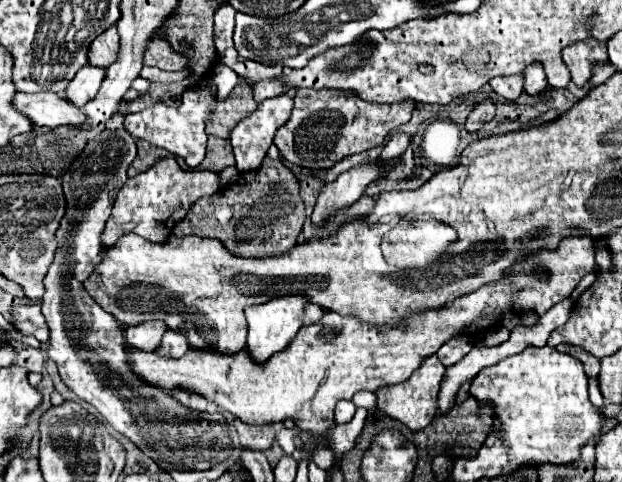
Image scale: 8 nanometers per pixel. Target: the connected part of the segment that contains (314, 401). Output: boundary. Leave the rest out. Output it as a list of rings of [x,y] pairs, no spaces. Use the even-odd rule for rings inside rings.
[[[570,236],[556,248],[528,252],[502,280],[456,298],[446,304],[442,312],[424,312],[420,316],[410,316],[406,322],[388,326],[324,312],[320,322],[302,326],[290,346],[284,352],[274,354],[266,364],[250,360],[246,350],[238,354],[188,350],[178,360],[158,356],[156,352],[128,348],[126,354],[134,356],[134,360],[128,362],[130,368],[148,384],[158,386],[164,392],[176,388],[198,392],[252,426],[280,424],[286,418],[292,418],[302,432],[320,436],[336,424],[334,406],[338,400],[352,400],[356,390],[374,392],[382,386],[408,380],[426,356],[436,354],[450,338],[464,336],[472,326],[480,326],[482,316],[500,320],[506,312],[518,314],[520,310],[532,310],[538,316],[546,314],[554,304],[568,298],[580,278],[592,272],[594,266],[594,240],[590,240],[590,236]],[[536,272],[544,272],[546,278],[536,278]]]

